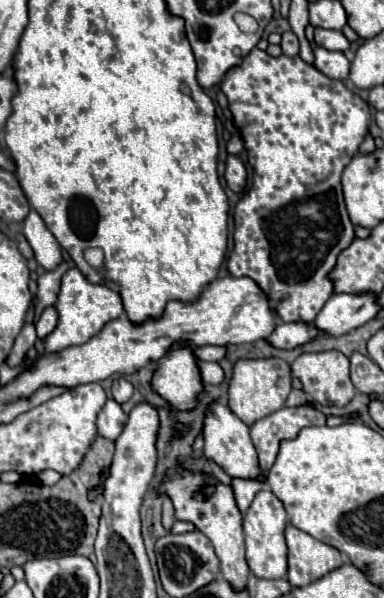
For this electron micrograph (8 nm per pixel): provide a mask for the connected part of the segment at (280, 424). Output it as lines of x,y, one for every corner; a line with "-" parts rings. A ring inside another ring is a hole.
295,406
281,408
251,426
251,440
259,454
259,464
263,470
269,470
277,458
279,442
287,438
295,438
305,426
323,426
325,414
317,408

